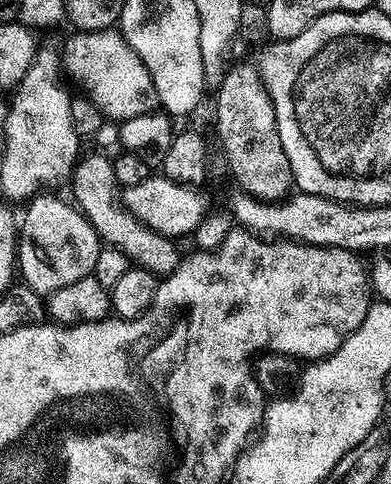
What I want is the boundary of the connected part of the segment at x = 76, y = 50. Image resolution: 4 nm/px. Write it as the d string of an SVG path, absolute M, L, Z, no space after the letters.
M106 28L100 32L76 31L74 35L67 50L65 48L61 54L66 75L70 79L72 76L75 80L83 80L85 85L91 87L89 94L108 121L122 122L137 118L137 110L145 110L149 102L137 102L139 106L133 106L135 102L130 99L129 53L132 51L122 32L115 28Z

